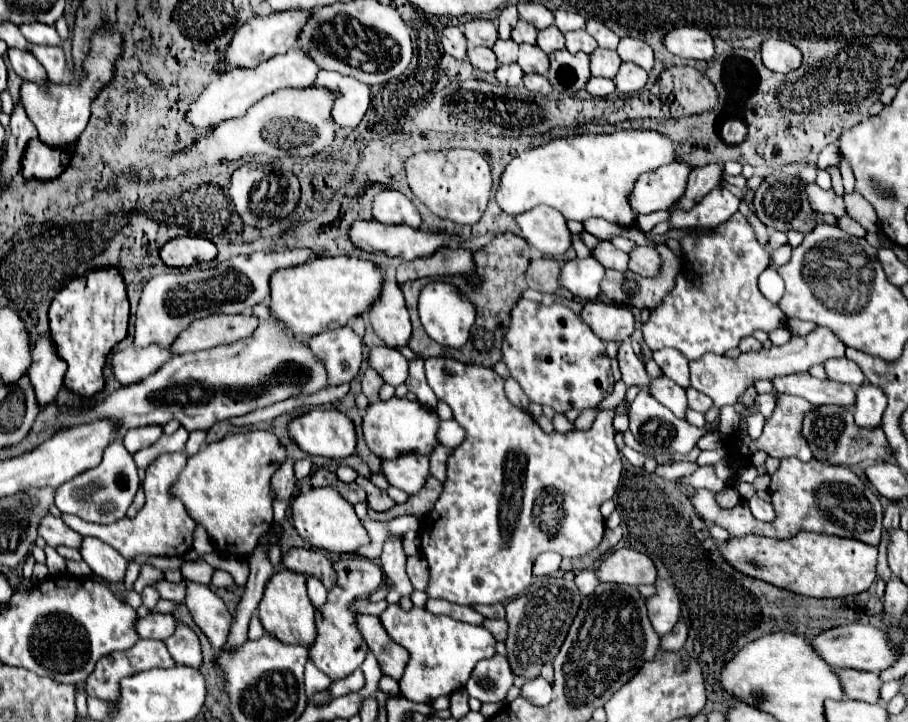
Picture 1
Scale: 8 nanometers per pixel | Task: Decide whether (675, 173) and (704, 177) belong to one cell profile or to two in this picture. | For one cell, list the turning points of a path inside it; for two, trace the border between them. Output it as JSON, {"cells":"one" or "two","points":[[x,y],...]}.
{"cells":"two","points":[[668,210],[670,205],[673,205],[674,201],[679,200],[682,193],[685,193],[686,181],[692,169]]}

